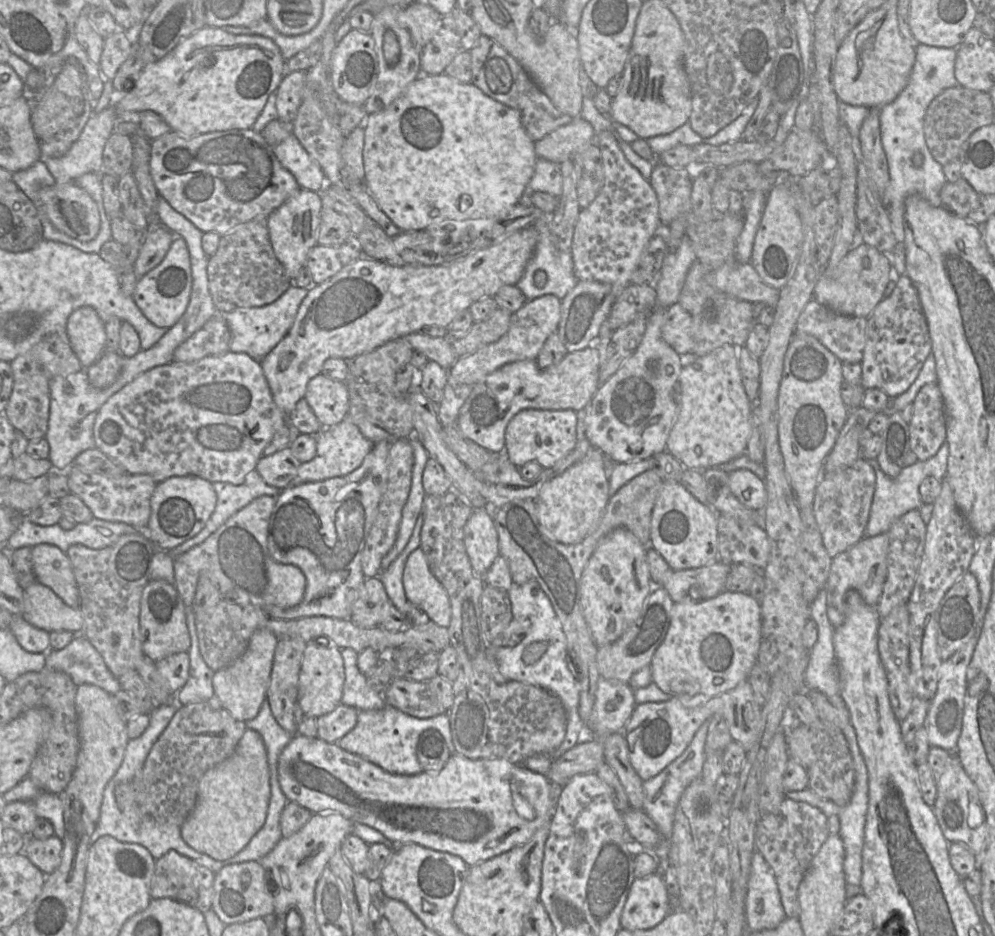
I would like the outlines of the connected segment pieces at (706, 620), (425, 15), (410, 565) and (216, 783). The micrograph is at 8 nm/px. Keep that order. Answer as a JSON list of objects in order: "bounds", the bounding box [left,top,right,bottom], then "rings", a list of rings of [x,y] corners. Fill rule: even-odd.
[{"bounds":[650,591,762,706],"rings":[[[722,591],[715,597],[707,600],[699,602],[675,603],[669,630],[664,641],[656,650],[650,665],[652,670],[652,681],[655,682],[664,693],[679,698],[686,706],[696,706],[705,703],[712,697],[732,690],[740,683],[748,680],[748,676],[752,667],[758,661],[758,653],[761,643],[761,628],[762,615],[760,602],[752,597],[748,592]],[[718,677],[722,678],[724,681],[720,684],[715,684],[714,679]]]},{"bounds":[397,1,443,49],"rings":[[[419,1],[397,14],[399,24],[411,35],[417,49],[423,49],[442,27],[443,16],[424,1]]]},{"bounds":[403,547,451,627],"rings":[[[421,547],[412,551],[403,572],[403,586],[407,599],[420,606],[436,624],[448,627],[451,604],[444,586],[431,572]]]},{"bounds":[180,729,270,861],"rings":[[[246,729],[232,755],[210,768],[199,781],[197,802],[180,828],[183,841],[195,851],[217,861],[224,861],[239,853],[263,827],[270,803],[270,772],[267,750],[261,735]]]}]

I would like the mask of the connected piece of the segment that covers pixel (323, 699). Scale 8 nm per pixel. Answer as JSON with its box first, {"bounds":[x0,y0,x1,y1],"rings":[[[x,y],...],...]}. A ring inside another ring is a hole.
{"bounds":[297,642,344,718],"rings":[[[309,642],[303,654],[297,695],[297,703],[304,716],[318,718],[333,711],[341,703],[344,680],[344,661],[340,649],[332,643]]]}

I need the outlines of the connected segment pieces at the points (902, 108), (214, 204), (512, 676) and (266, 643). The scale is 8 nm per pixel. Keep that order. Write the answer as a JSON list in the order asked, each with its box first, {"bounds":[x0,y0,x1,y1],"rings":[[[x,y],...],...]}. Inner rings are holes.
[{"bounds":[880,44,959,275],"rings":[[[920,44],[915,48],[915,52],[915,63],[907,86],[893,102],[880,108],[882,145],[887,157],[890,177],[882,200],[898,242],[893,253],[887,255],[890,255],[891,266],[900,275],[905,274],[906,271],[903,246],[906,198],[915,195],[925,199],[932,206],[942,206],[940,191],[947,182],[943,165],[934,159],[925,140],[924,118],[926,110],[932,100],[945,89],[959,85],[955,77],[955,60],[958,47],[944,48]],[[916,152],[921,153],[924,158],[920,167],[914,167],[912,164],[912,157]]]},{"bounds":[150,129,301,235],"rings":[[[253,129],[216,131],[184,137],[170,131],[151,141],[150,174],[158,194],[198,229],[224,235],[237,225],[256,217],[268,217],[301,189],[295,177],[277,160],[261,134]]]},{"bounds":[496,579,592,776],"rings":[[[535,579],[529,580],[522,585],[513,582],[508,593],[511,600],[513,618],[529,619],[531,628],[518,645],[497,649],[496,660],[499,670],[508,680],[521,681],[549,690],[559,697],[567,712],[567,732],[561,745],[553,751],[534,755],[523,762],[523,765],[529,770],[546,776],[552,763],[566,751],[581,741],[592,740],[592,735],[589,731],[586,731],[584,722],[579,715],[580,674],[578,667],[572,662],[572,657],[569,658],[567,638],[562,623],[540,584]],[[533,642],[546,642],[547,650],[538,662],[533,665],[527,665],[523,661],[523,652]]]},{"bounds":[212,629,278,722],"rings":[[[258,629],[252,634],[246,651],[239,659],[230,666],[214,672],[212,679],[214,694],[223,709],[236,720],[246,722],[258,715],[266,699],[277,642],[278,637],[270,630]]]}]

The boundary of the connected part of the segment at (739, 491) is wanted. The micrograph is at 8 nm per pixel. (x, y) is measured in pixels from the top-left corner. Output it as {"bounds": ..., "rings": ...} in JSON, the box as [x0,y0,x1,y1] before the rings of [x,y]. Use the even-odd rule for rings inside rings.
{"bounds":[729,469,767,512],"rings":[[[738,469],[729,474],[729,486],[744,506],[762,512],[767,503],[765,483],[752,471]]]}

